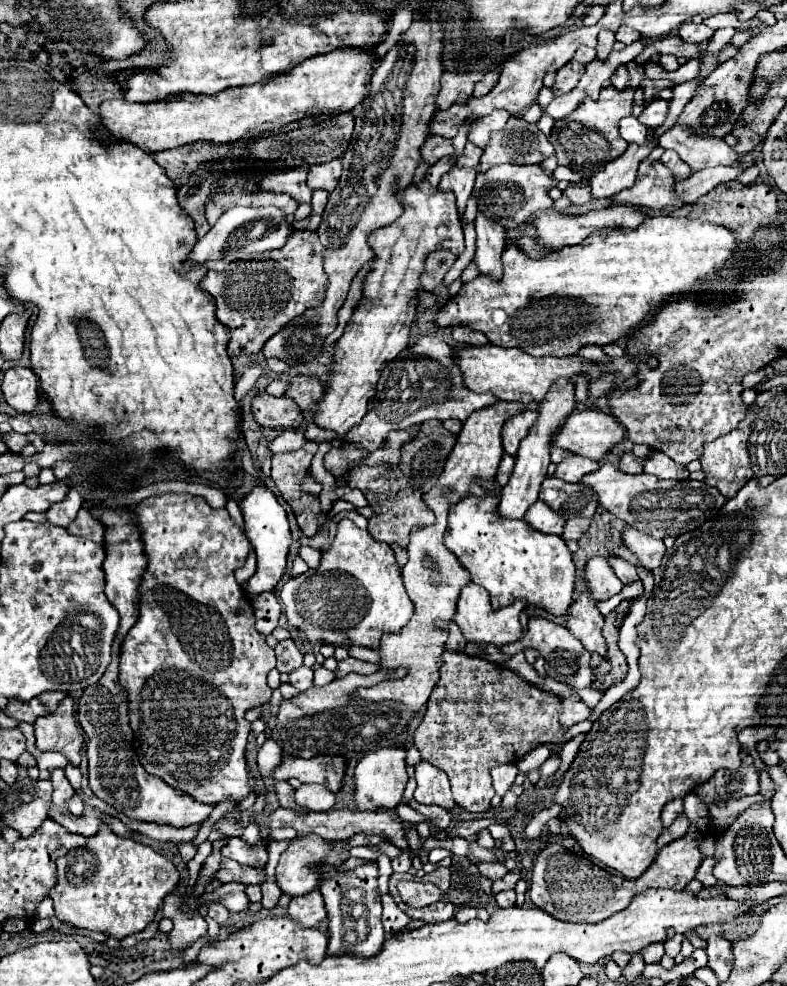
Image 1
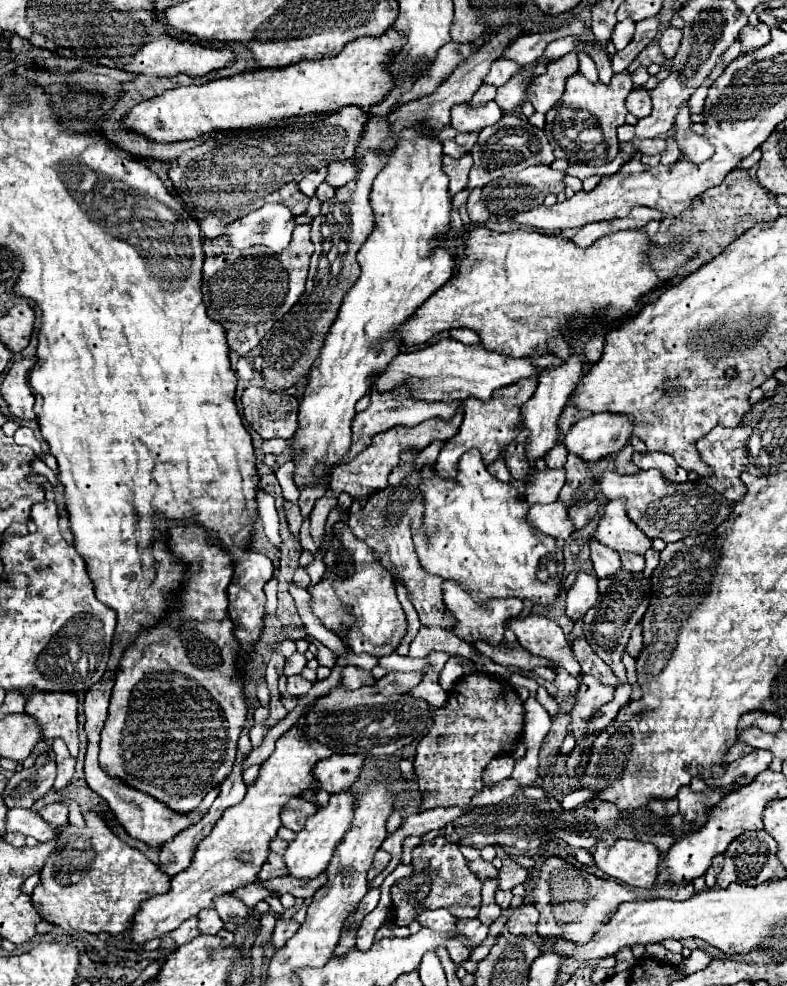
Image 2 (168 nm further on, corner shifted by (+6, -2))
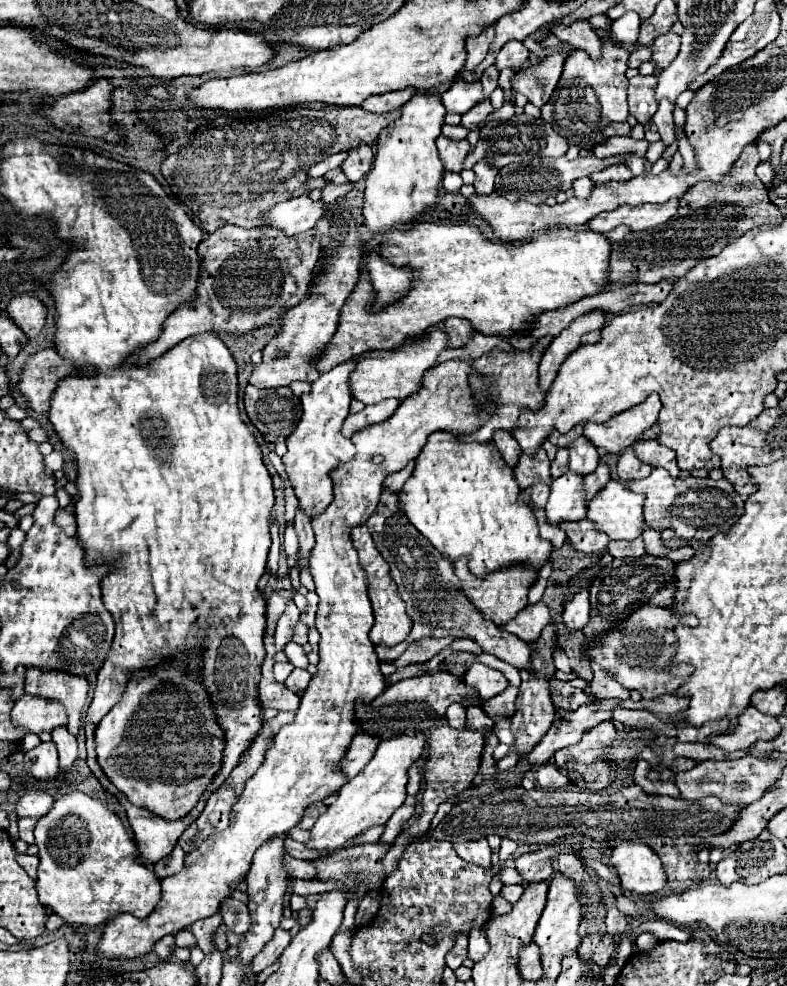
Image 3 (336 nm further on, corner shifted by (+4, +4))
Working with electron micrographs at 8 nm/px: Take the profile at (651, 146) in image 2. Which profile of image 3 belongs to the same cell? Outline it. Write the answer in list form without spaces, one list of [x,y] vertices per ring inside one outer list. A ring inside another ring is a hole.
[[[609,137],[605,143],[595,145],[591,151],[599,159],[607,159],[607,157],[613,157],[613,155],[619,155],[619,153],[635,153],[635,155],[643,157],[647,147],[649,147],[649,143],[645,139],[635,141],[631,137]]]

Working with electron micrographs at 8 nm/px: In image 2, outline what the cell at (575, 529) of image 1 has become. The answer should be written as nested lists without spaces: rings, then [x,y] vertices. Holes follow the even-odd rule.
[[[597,501],[589,503],[587,507],[571,507],[569,509],[569,517],[571,517],[575,529],[585,527],[595,517],[595,513],[597,513]]]

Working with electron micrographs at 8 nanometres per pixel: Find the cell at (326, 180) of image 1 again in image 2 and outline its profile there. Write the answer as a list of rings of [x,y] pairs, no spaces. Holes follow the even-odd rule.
[[[351,159],[343,161],[343,163],[331,163],[331,167],[327,167],[327,183],[333,187],[343,187],[343,183],[349,183],[355,177],[355,165],[351,163]]]

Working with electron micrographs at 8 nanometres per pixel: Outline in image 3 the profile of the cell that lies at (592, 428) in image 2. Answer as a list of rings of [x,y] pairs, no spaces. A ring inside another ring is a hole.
[[[653,393],[643,403],[611,417],[607,423],[601,425],[587,423],[585,437],[593,441],[597,449],[603,449],[607,453],[621,453],[633,443],[641,441],[641,435],[655,425],[659,411],[661,411],[661,401],[659,395]]]

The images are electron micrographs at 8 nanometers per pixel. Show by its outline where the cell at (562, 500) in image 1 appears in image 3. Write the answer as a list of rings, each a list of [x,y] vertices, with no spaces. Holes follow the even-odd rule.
[[[579,437],[579,439],[569,447],[569,453],[571,453],[569,469],[571,469],[573,473],[587,475],[587,473],[593,473],[593,469],[597,469],[599,453],[597,453],[597,447],[595,447],[591,441],[587,441],[587,437]]]

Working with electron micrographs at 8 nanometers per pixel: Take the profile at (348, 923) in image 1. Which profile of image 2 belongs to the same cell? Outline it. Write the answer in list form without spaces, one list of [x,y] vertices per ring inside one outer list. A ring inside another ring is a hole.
[[[377,851],[375,853],[375,859],[373,859],[373,867],[371,867],[371,871],[369,871],[369,881],[373,881],[385,867],[387,867],[387,863],[389,863],[389,859],[391,859],[391,855],[387,853],[387,851]]]

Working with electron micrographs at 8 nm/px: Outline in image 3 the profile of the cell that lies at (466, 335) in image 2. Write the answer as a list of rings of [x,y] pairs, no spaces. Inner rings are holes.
[[[451,317],[445,321],[445,333],[449,337],[449,347],[463,347],[471,339],[473,327],[465,319]]]

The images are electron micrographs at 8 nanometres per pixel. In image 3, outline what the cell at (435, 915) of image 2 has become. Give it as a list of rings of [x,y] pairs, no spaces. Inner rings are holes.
[[[459,935],[455,947],[447,953],[447,967],[457,969],[457,967],[463,965],[465,959],[467,959],[467,937],[461,937],[461,935]]]

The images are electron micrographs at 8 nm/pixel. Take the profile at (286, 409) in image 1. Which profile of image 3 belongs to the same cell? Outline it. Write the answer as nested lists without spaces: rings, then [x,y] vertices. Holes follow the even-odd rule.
[[[253,385],[245,387],[245,411],[251,419],[251,423],[259,429],[263,439],[267,443],[273,443],[277,437],[289,437],[299,419],[301,419],[301,401],[291,393],[289,387],[277,387],[277,389],[257,389]]]

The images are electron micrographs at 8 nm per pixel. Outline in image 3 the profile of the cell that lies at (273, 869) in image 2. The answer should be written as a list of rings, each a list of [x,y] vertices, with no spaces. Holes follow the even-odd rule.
[[[287,855],[285,865],[289,869],[289,875],[295,877],[295,879],[313,879],[317,875],[317,869],[311,861],[301,861],[301,859],[295,859],[295,857]]]

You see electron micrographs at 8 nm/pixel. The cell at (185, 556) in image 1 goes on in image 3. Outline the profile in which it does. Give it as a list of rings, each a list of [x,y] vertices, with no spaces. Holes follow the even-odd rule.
[[[191,653],[187,657],[177,657],[173,661],[165,661],[161,667],[157,667],[155,671],[143,671],[143,673],[135,673],[131,677],[131,681],[127,683],[127,689],[123,693],[123,699],[119,705],[115,705],[103,719],[101,723],[97,725],[97,731],[95,731],[95,745],[97,745],[97,761],[103,769],[103,773],[109,777],[109,781],[121,791],[127,795],[127,799],[135,805],[135,807],[143,807],[151,813],[155,813],[157,817],[163,817],[167,821],[175,821],[175,819],[181,819],[185,817],[199,801],[201,793],[207,789],[207,785],[213,781],[213,777],[217,775],[219,767],[221,767],[221,759],[223,759],[223,749],[225,749],[225,737],[223,737],[223,729],[215,723],[213,719],[213,709],[211,709],[211,699],[209,699],[209,693],[203,689],[203,685],[199,683],[197,679],[197,673],[187,673],[181,665],[185,663],[199,663],[199,655],[197,653]]]

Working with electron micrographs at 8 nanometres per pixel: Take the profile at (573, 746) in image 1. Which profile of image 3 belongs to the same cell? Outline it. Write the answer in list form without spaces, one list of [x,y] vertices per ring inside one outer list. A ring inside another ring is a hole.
[[[639,557],[639,559],[613,559],[605,565],[593,585],[589,587],[589,601],[591,601],[591,621],[585,625],[583,633],[587,639],[597,639],[607,627],[625,621],[629,613],[637,611],[641,605],[657,605],[669,607],[675,603],[677,593],[677,577],[675,577],[675,563],[665,557]]]

